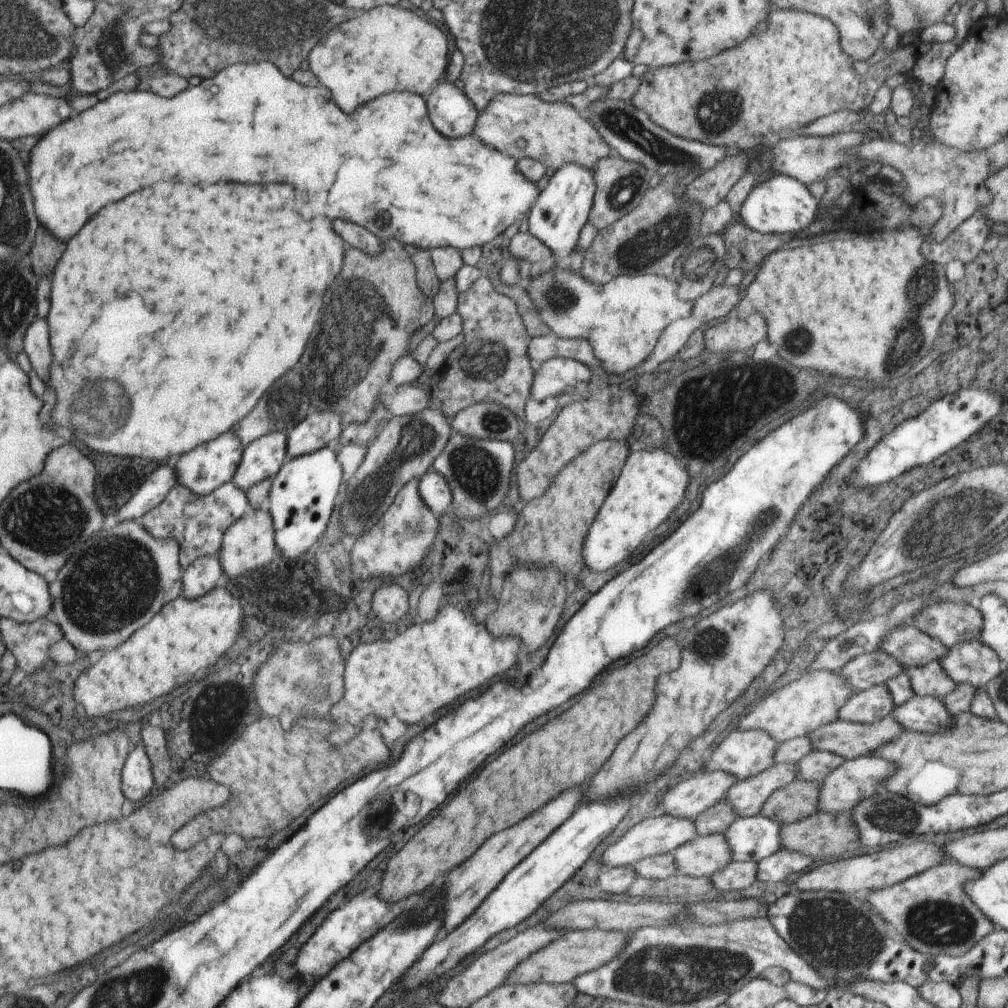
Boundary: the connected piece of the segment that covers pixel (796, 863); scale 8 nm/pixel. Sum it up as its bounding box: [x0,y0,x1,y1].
[757,848,818,882]

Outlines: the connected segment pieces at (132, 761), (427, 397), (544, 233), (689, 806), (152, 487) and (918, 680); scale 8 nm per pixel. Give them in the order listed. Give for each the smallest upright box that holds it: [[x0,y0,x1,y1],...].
[[122,744,154,802],[381,384,431,415],[527,163,594,264],[656,771,738,820],[118,457,177,523],[906,660,958,700]]

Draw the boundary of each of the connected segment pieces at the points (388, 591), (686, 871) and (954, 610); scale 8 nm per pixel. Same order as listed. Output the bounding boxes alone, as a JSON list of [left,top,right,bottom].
[[371,585,408,625],[674,833,733,878],[912,601,983,649]]

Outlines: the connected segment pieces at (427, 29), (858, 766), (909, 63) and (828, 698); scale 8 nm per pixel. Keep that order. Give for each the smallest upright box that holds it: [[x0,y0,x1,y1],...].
[[308,5,450,114],[819,755,897,812],[631,10,960,147],[738,670,854,743]]

